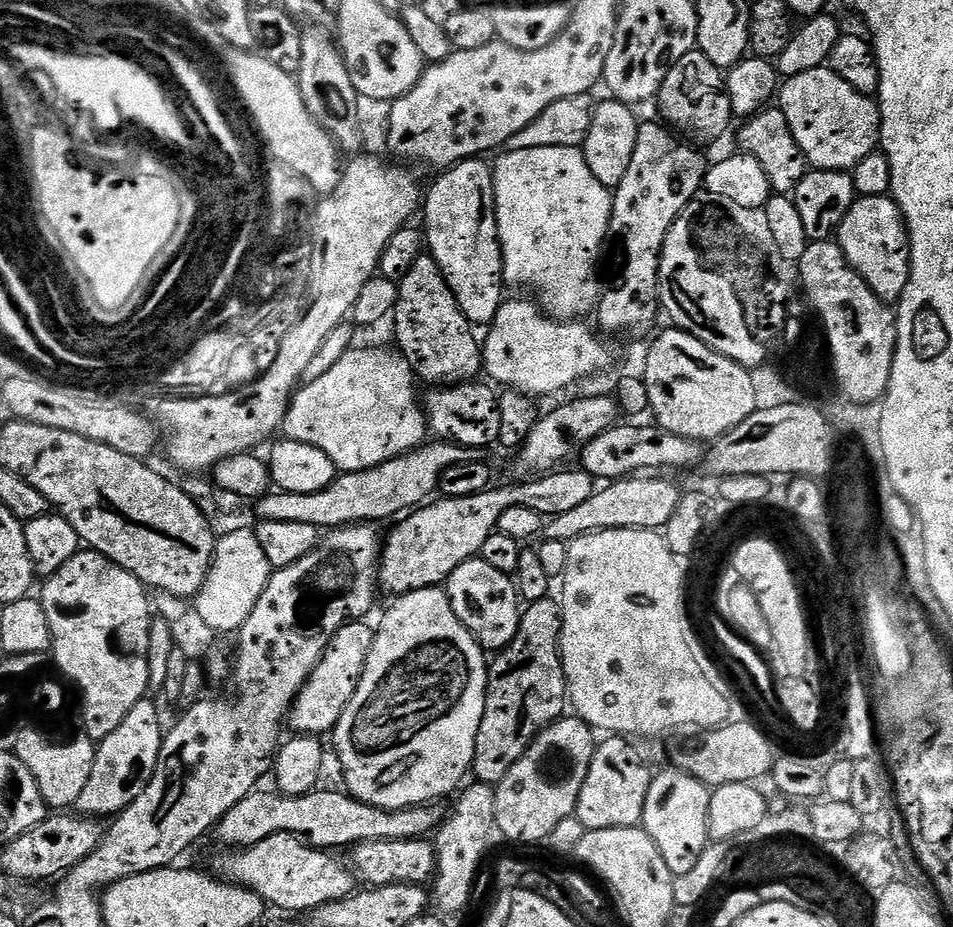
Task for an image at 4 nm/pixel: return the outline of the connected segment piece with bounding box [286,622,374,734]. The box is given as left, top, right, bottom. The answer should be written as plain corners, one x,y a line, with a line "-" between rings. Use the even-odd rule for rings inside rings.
364,622
343,624
334,634
330,646
324,652
324,657
308,677
308,683
297,693
296,699
292,702
286,720
290,728
292,724
293,733
321,734
320,732
331,733
335,729
350,698
356,692
356,684
362,678
362,670
370,654
374,632
366,625

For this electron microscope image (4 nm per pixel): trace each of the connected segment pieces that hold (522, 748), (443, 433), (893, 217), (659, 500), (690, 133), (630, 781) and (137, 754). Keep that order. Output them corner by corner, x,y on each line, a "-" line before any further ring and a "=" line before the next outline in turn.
555,599
539,600
527,605
520,613
518,634
511,644
499,653
496,661
488,664
488,693
486,710
482,714
482,726
478,726
476,757
472,759
471,775
481,784
495,786
522,758
533,740
544,728
565,715
568,683
564,681
564,664
560,660
560,631
564,625
562,608
=
469,382
466,384
454,384
440,386
428,396
426,400
426,419
433,437
441,441
451,441
462,448
479,448
487,450
495,445
499,438
499,408
500,401
497,393
492,393
481,382
=
891,195
859,197
840,223
838,243
848,263
870,286
870,290
878,294
880,300
899,301
902,290
906,290
910,274
908,227
904,224
900,207
=
637,474
597,487
595,492
590,494
590,498
586,499
586,502
579,503
574,510
551,517
543,525
543,539
568,542
590,532
615,528
663,529
664,525
670,522
670,514
678,510
678,502
682,495
682,488
664,476
667,475
=
692,49
668,68
656,99
661,119
683,139
696,146
709,146
729,131
733,121
731,98
723,71
699,49
=
620,734
609,735
597,743
574,813
576,819
583,822
585,829
634,828
643,821
646,794
650,790
654,772
648,769
643,754
632,743
631,739
=
148,698
138,701
134,710
126,714
122,726
118,726
114,734
96,744
96,757
90,770
90,778
86,778
86,787
82,789
82,794
78,794
74,805
79,815
89,818
115,817
125,808
129,808
134,798
138,798
138,794
146,790
150,778
154,778
164,732
159,722
152,720
150,701

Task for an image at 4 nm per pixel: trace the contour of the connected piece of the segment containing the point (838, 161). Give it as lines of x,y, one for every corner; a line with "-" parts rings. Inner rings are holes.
831,67
815,68
806,74
787,77
786,86
778,92
778,107
786,114
786,122
790,122
790,130
804,151
813,169
825,172
843,172
856,167
866,154
877,151
880,138
880,105
873,97
864,96
850,82
833,72

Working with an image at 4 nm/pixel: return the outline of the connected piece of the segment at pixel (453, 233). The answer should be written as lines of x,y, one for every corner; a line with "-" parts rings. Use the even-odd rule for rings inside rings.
472,157
445,169
441,176
427,189
423,204
425,243
429,252
442,270
447,285
458,302
459,308
474,326
491,325
504,301
504,263
501,260
500,240
497,238
496,207
491,165
485,159

